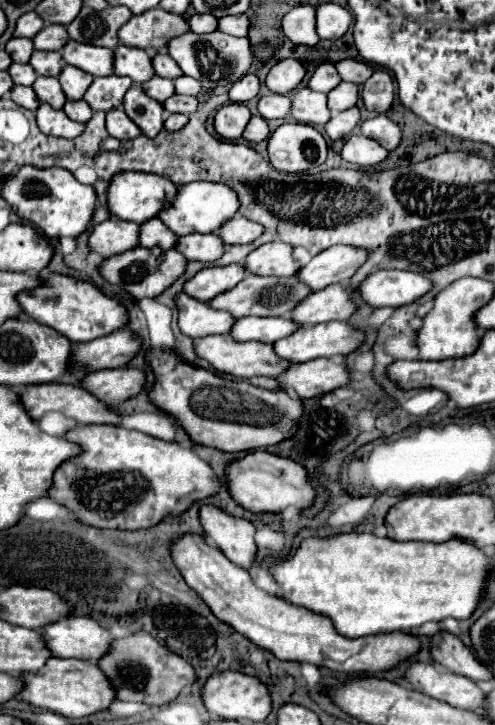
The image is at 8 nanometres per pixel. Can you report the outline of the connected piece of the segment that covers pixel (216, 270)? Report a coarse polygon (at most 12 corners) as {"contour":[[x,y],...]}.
{"contour":[[244,264],[200,270],[184,290],[210,302],[246,276]]}

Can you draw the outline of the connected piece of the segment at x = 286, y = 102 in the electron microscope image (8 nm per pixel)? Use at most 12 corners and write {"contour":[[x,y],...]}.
{"contour":[[268,94],[258,102],[262,118],[288,118],[292,98]]}

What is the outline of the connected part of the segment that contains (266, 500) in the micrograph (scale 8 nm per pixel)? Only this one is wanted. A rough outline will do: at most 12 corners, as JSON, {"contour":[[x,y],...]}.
{"contour":[[270,452],[228,466],[232,498],[252,512],[312,508],[308,470]]}

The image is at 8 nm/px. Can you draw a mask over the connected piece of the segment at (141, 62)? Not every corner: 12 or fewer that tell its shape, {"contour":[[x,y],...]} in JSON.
{"contour":[[120,44],[114,74],[142,84],[154,76],[152,58]]}

